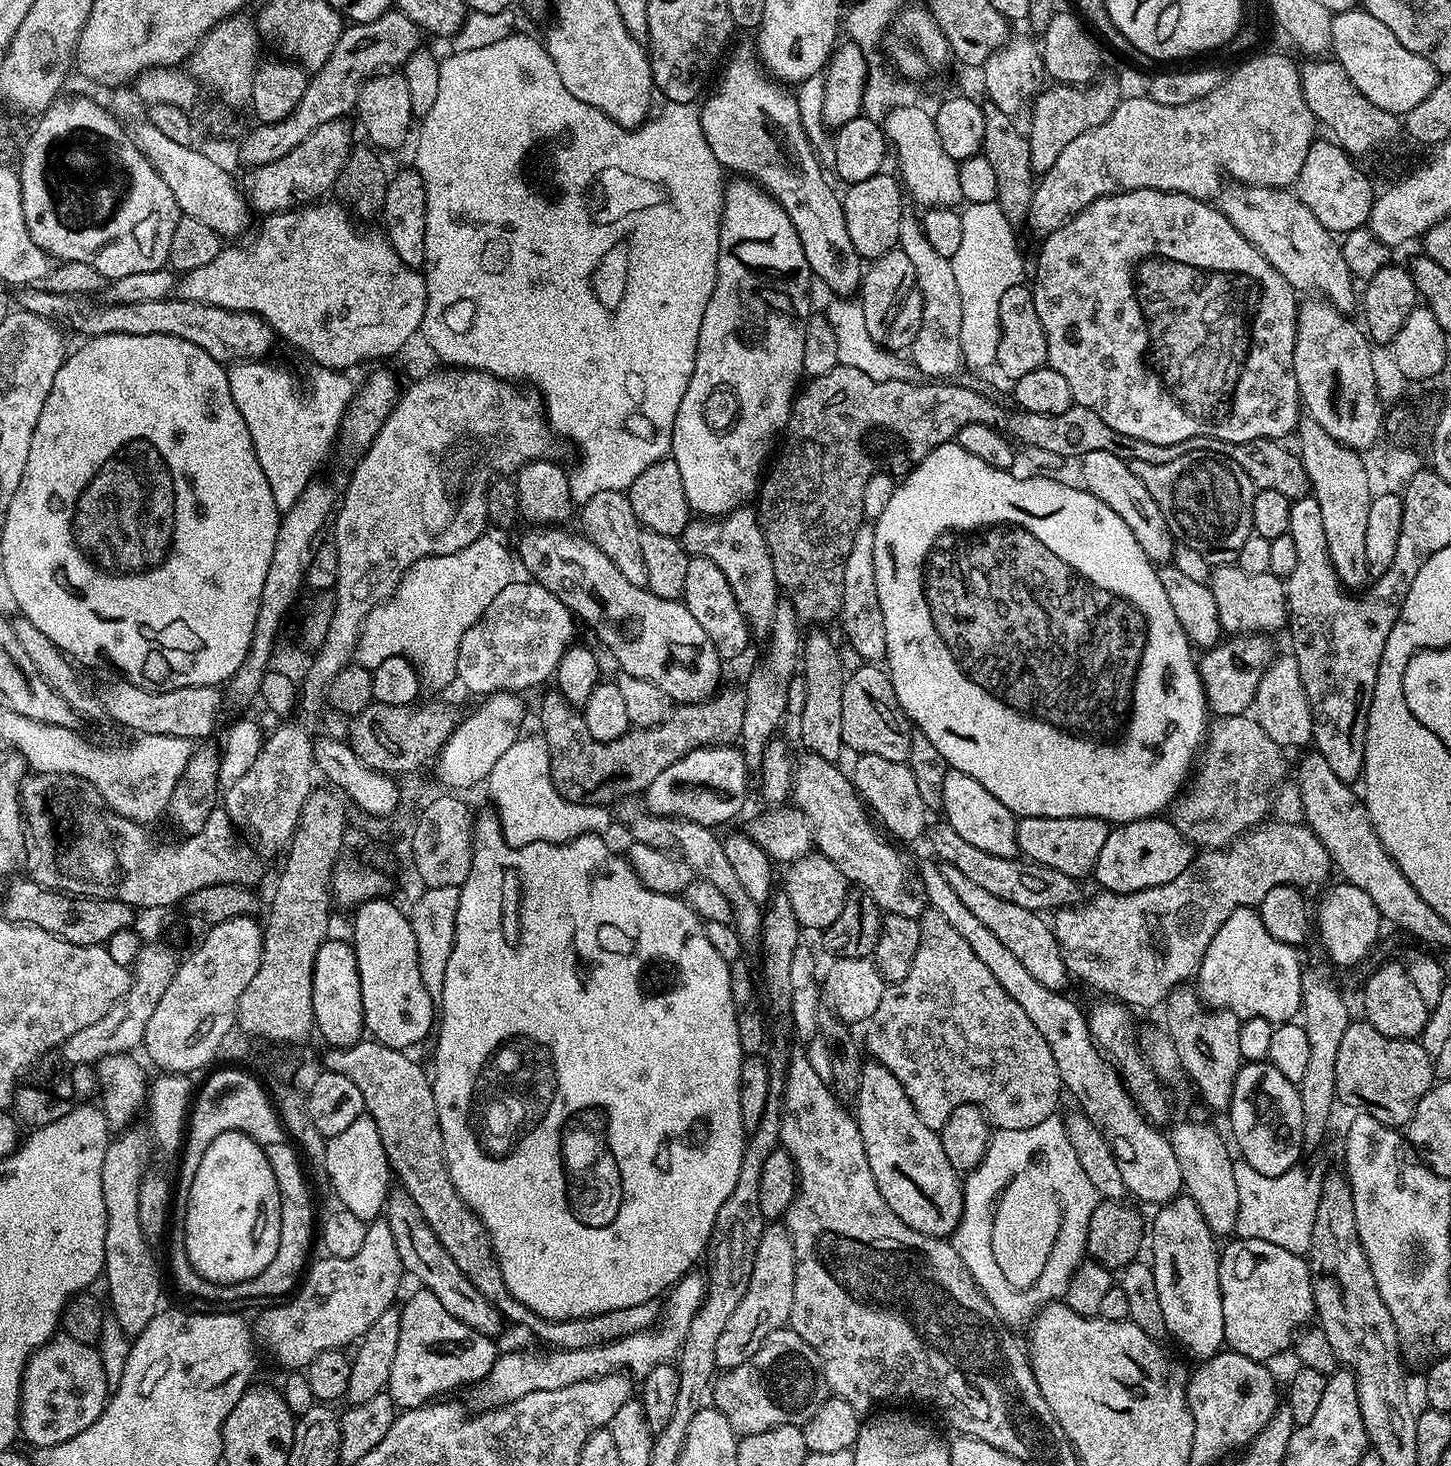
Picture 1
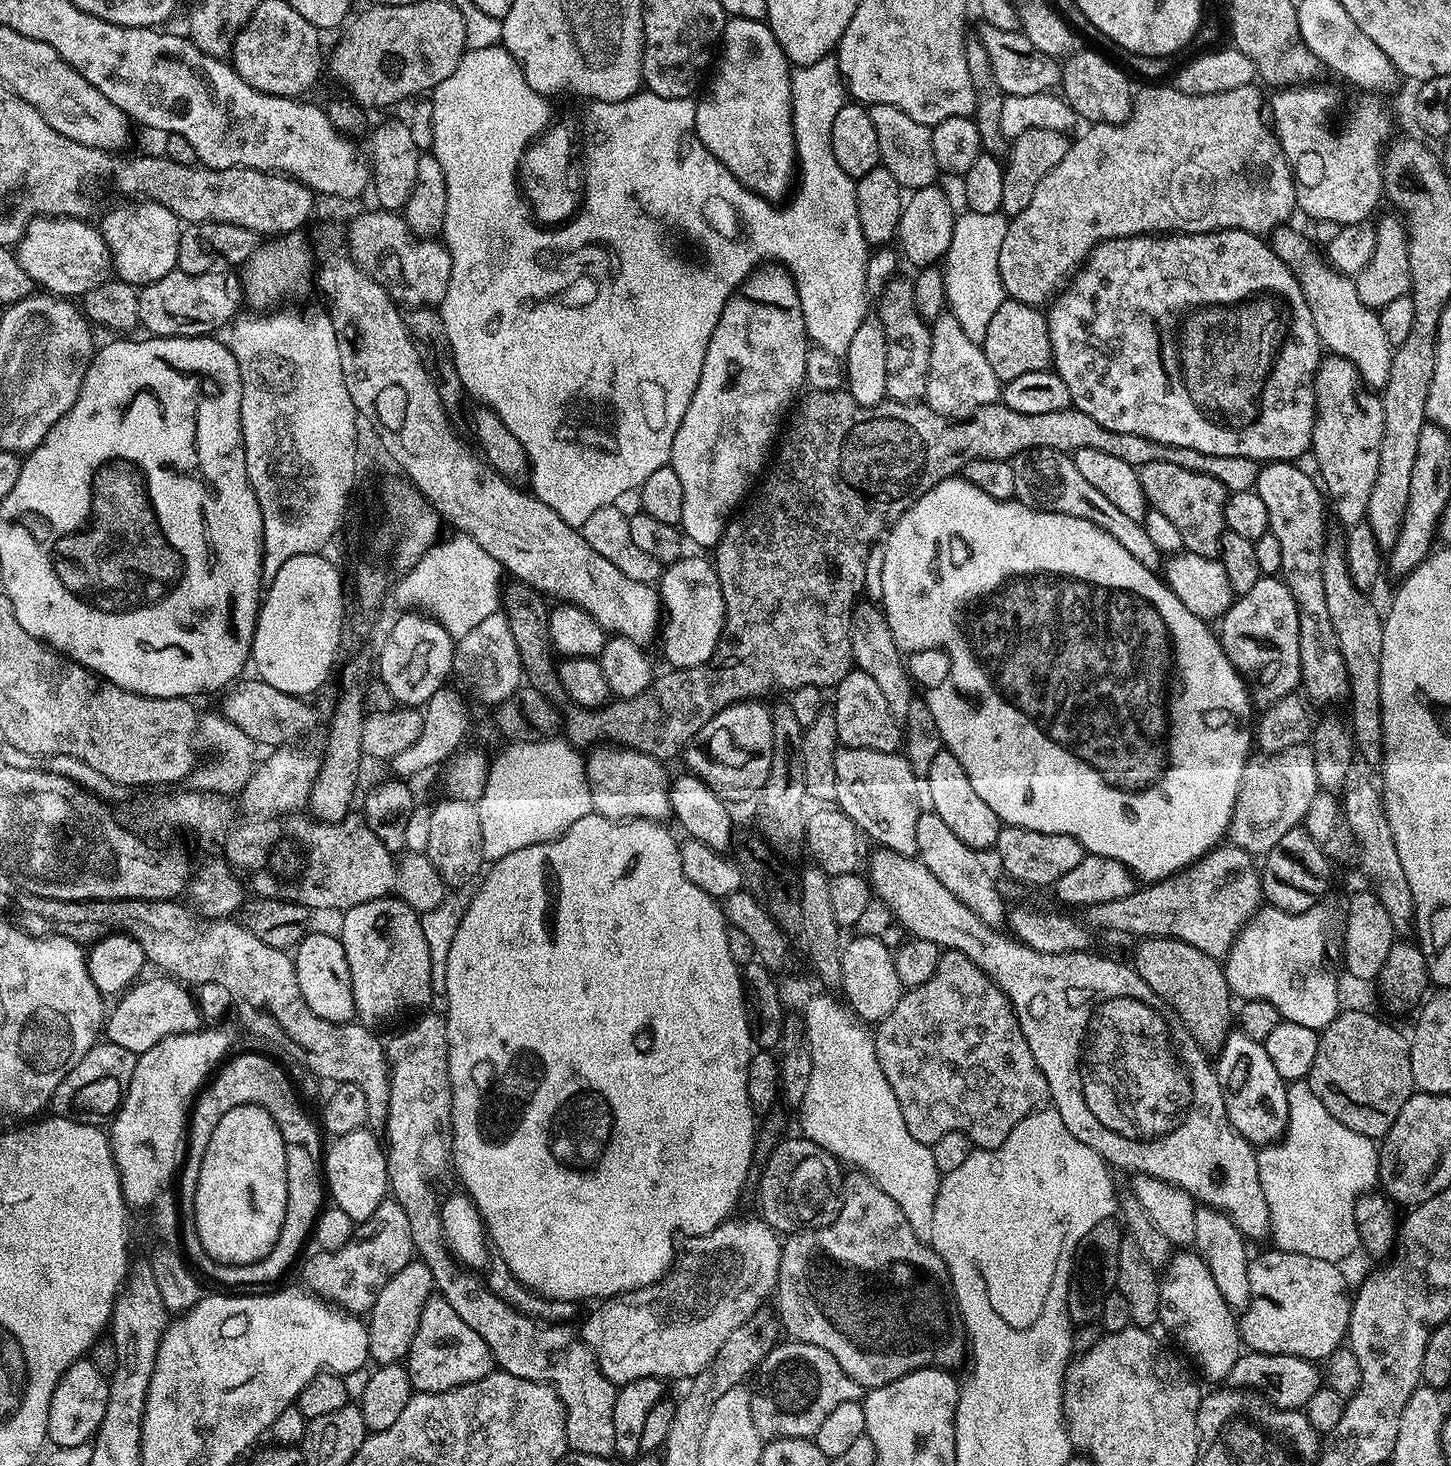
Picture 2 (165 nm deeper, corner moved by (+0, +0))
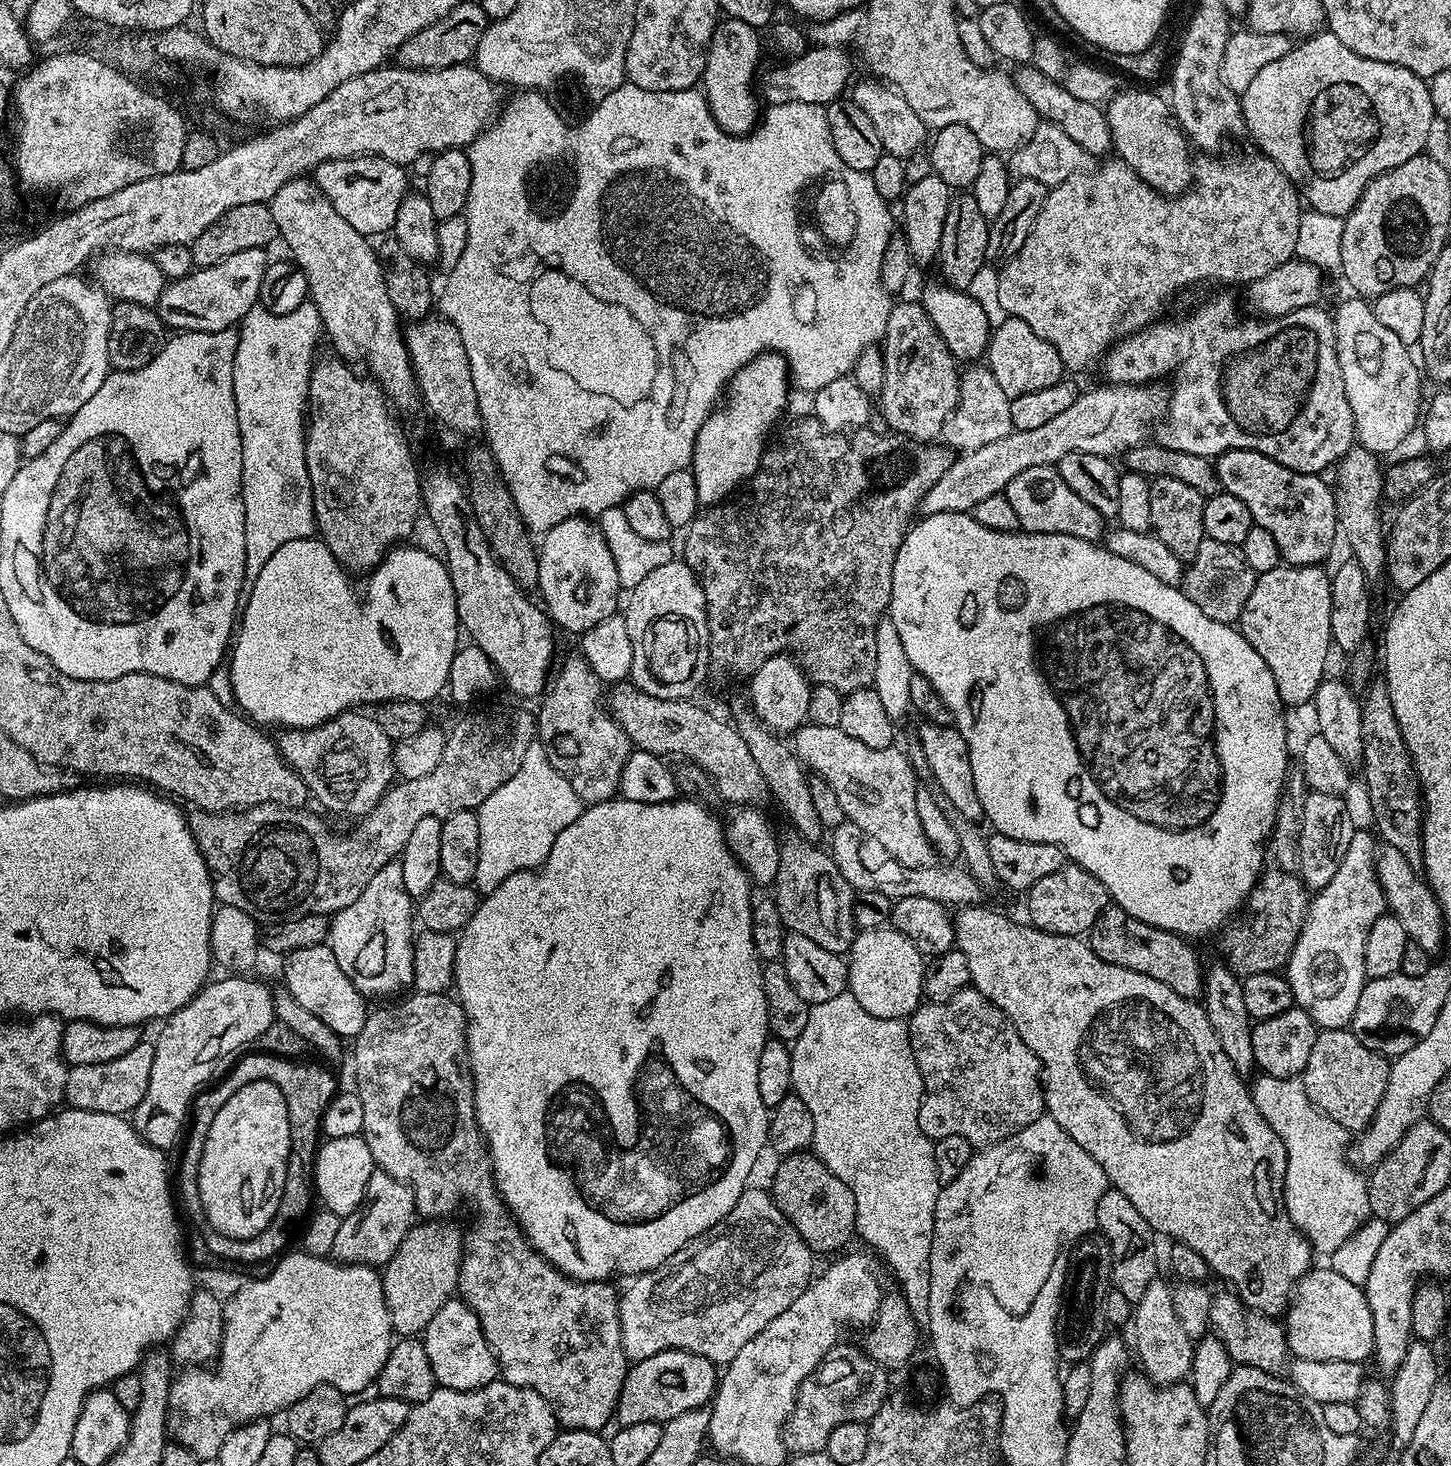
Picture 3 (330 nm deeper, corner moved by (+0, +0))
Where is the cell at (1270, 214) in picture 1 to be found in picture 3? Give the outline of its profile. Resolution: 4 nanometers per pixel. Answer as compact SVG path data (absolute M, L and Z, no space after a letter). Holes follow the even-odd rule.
M1364 298L1351 299L1342 301L1337 306L1336 312L1331 313L1336 340L1334 364L1342 376L1346 402L1356 423L1356 440L1359 447L1377 454L1392 452L1415 428L1417 431L1418 421L1422 416L1422 400L1420 404L1422 372L1413 353L1412 356L1408 353L1411 352L1409 345L1402 343L1390 330L1386 330L1386 326L1382 326L1382 322L1378 322L1378 318L1374 318L1371 303Z

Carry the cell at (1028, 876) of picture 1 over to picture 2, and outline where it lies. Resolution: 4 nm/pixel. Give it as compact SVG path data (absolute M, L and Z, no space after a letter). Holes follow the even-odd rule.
M1217 846L1202 860L1197 860L1191 868L1149 886L1141 887L1126 894L1126 898L1114 898L1114 902L1102 902L1087 909L1086 916L1096 928L1105 928L1108 932L1125 932L1135 938L1174 938L1210 954L1210 958L1223 961L1238 938L1240 931L1252 921L1260 911L1264 900L1264 891L1260 885L1261 869L1257 857L1251 852L1235 846Z

